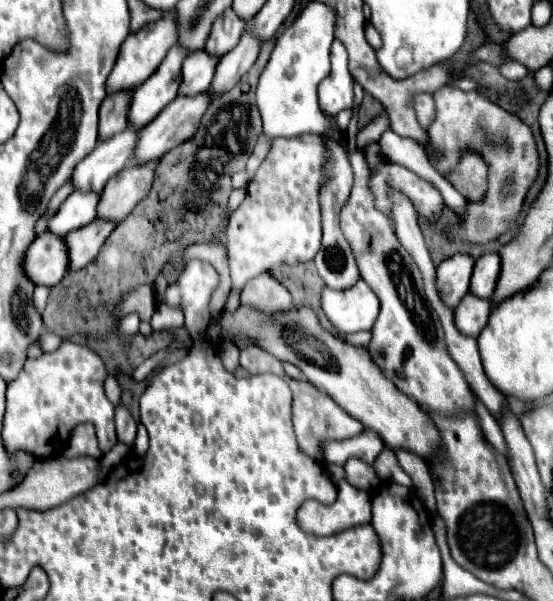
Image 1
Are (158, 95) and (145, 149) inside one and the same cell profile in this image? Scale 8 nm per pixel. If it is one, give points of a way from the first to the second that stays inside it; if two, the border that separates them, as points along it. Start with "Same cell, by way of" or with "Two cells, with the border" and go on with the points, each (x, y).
Two cells, with the border (139, 131), (144, 126), (150, 124), (179, 95)

